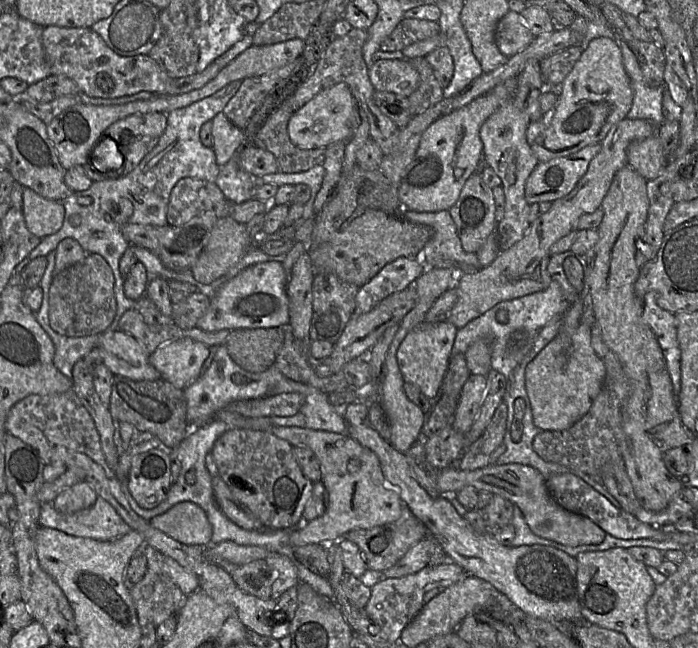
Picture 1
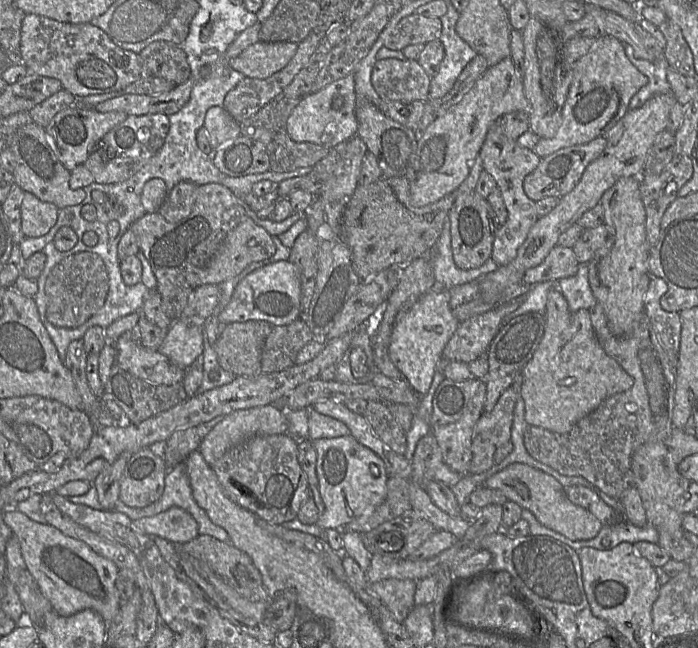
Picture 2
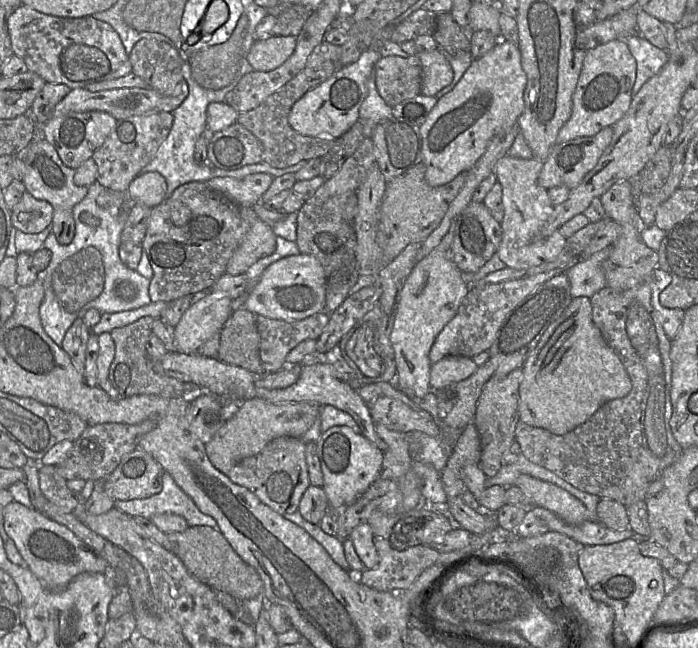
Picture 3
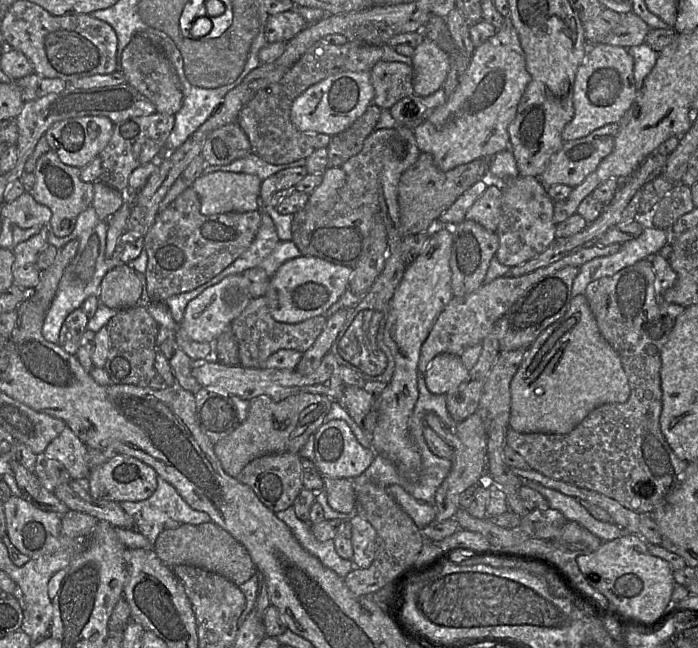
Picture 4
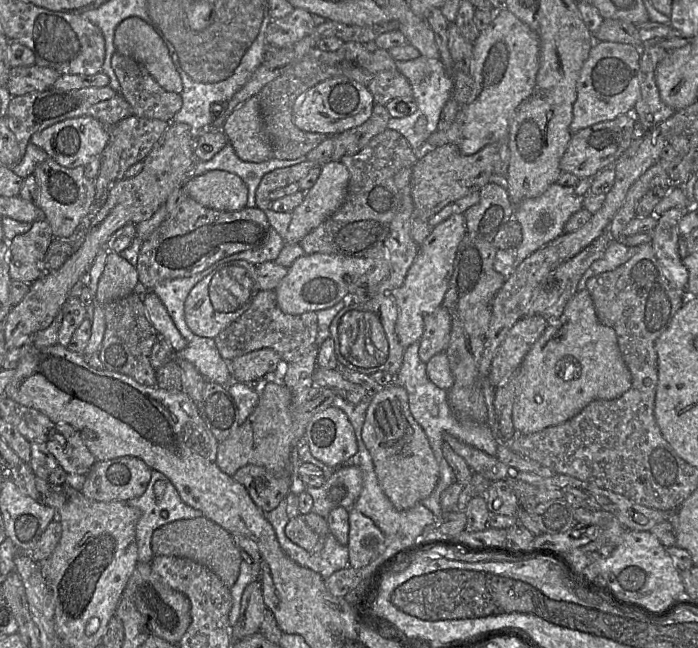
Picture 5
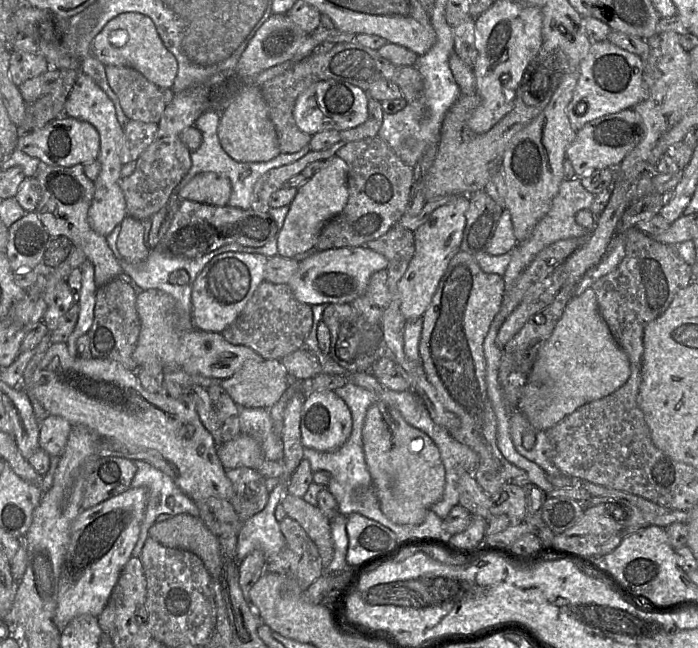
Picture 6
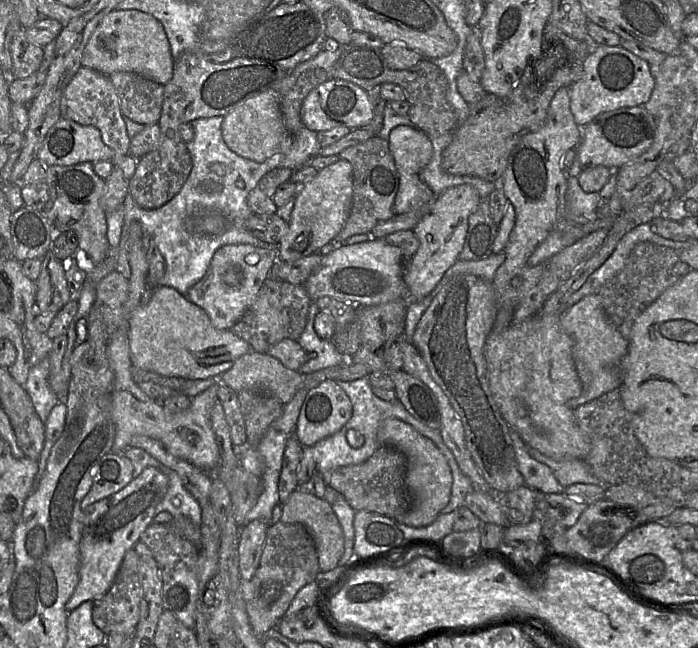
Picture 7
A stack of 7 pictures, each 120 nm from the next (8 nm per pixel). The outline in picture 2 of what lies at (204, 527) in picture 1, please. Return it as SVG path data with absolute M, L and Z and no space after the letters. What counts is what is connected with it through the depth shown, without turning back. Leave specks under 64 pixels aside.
M176 506L134 520L133 525L141 533L162 537L176 545L189 542L199 535L198 524L193 516Z

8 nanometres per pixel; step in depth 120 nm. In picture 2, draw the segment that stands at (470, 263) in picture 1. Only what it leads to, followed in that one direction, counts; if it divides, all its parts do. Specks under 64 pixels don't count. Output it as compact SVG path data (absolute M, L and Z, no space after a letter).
M448 217L444 222L439 239L430 251L430 259L436 283L441 289L451 289L467 282L477 281L499 267L492 258L489 258L478 268L468 270L459 268L453 259L451 224Z

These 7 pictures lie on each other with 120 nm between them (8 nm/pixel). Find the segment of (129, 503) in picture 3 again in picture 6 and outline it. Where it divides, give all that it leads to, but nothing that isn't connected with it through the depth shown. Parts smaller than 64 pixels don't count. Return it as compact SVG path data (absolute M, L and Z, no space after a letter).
M140 460L134 462L137 466L137 472L132 480L131 487L144 487L148 493L140 536L132 552L133 556L140 557L144 543L149 537L149 529L157 523L156 520L159 515L190 514L199 517L199 509L196 503L167 474L147 462Z

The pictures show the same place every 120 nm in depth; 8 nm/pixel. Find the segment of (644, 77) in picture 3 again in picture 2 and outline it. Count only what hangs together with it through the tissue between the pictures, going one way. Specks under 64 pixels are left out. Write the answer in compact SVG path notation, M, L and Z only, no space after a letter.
M624 44L624 48L632 64L648 78L647 84L632 97L629 109L639 108L650 98L671 91L667 80L669 65L666 58L651 62L637 57L629 44Z

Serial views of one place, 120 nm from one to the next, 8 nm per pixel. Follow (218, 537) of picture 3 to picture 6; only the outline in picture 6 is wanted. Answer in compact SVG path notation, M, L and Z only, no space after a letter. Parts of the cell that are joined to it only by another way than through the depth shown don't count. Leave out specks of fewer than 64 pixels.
M190 514L171 516L166 521L152 525L148 534L152 539L165 547L187 550L194 553L203 561L206 569L213 578L222 579L225 560L218 537L205 526L199 517Z

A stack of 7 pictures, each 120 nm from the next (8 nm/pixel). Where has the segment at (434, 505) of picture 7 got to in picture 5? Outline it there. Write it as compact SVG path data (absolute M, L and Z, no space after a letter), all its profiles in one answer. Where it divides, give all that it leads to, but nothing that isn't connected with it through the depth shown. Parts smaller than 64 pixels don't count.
M392 383L373 395L362 439L371 454L379 485L397 510L408 510L433 492L439 480L439 465L423 429L411 415L404 387Z

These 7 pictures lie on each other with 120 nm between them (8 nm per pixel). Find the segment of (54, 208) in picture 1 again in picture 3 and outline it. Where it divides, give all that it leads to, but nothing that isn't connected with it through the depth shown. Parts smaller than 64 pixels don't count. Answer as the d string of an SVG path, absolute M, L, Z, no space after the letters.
M25 191L11 212L12 225L27 234L42 232L53 220L53 207Z

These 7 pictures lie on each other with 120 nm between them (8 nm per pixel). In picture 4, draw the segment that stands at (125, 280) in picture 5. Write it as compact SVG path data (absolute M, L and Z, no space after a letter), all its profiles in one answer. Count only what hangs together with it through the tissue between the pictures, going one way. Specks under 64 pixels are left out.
M122 263L109 270L103 277L98 300L101 304L116 310L138 305L141 297L141 280L129 263Z

